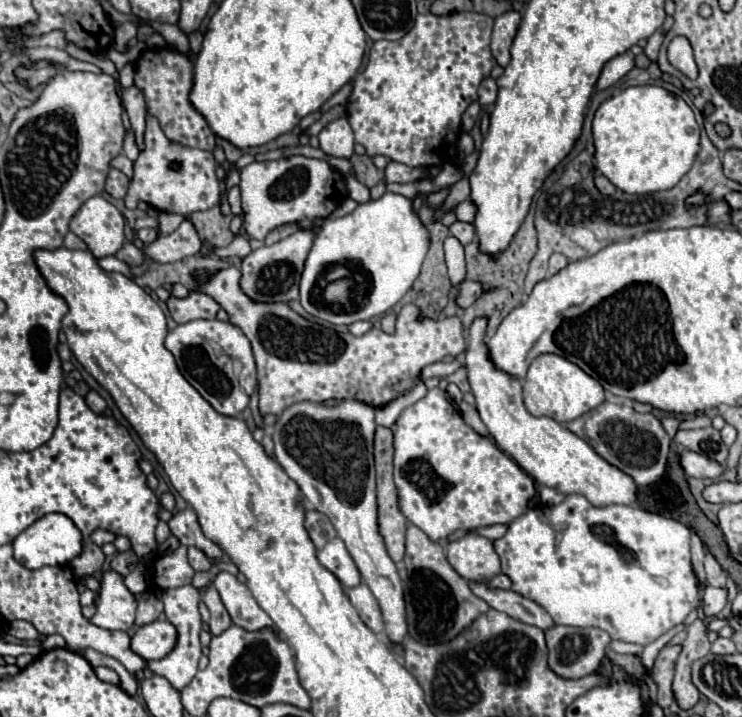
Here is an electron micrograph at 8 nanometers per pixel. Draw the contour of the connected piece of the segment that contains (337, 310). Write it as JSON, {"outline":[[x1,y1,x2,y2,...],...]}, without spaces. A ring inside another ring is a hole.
{"outline":[[386,192,380,200,322,224,300,278,300,302,308,314,332,324,382,316,412,288,426,252,428,232,412,210,412,200]]}

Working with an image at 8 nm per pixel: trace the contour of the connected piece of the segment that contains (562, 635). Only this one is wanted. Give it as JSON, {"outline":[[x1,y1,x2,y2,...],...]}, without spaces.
{"outline":[[554,626,546,632,548,644,548,666,562,678,582,678,598,670,600,662,606,656,606,648,610,646,610,634,600,628,570,628,570,626]]}

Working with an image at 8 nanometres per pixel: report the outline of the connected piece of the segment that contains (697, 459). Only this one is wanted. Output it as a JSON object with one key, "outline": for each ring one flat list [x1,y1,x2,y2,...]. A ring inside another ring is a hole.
{"outline":[[692,450,680,452,680,466,686,476,690,478,710,478,716,480,722,474,722,466,714,460,708,460,702,454,696,454]]}

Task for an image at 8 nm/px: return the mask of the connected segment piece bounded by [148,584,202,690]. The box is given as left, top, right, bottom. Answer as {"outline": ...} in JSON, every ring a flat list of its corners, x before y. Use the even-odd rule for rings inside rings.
{"outline":[[180,586,180,588,172,588,172,590,164,590,162,594,162,602,164,602,164,612,166,612,166,618,176,626,178,630,178,642,176,642,176,648,162,660,150,660,148,662,148,668,158,674,158,676,164,676,176,690,182,690,186,688,196,670,198,670,198,660,200,660,200,640,198,640,198,634,202,630,202,618,200,618,200,612,198,612,198,600,200,600,200,594,194,586]]}

